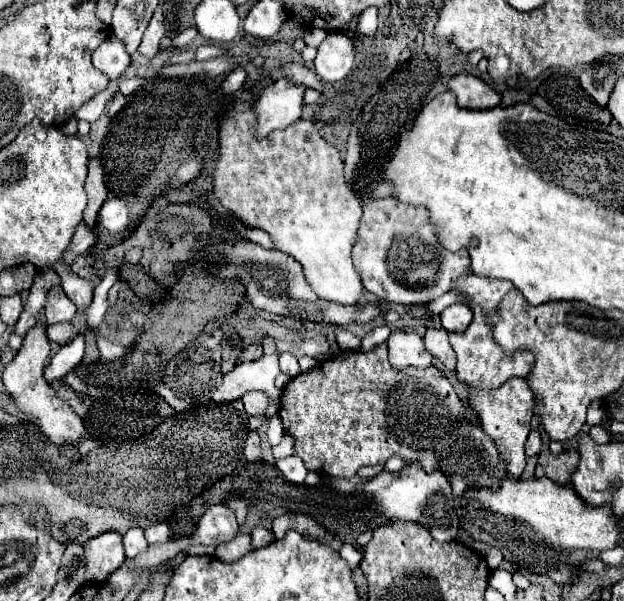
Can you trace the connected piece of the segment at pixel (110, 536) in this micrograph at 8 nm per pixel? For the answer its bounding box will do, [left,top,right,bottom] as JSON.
[84,532,124,584]

